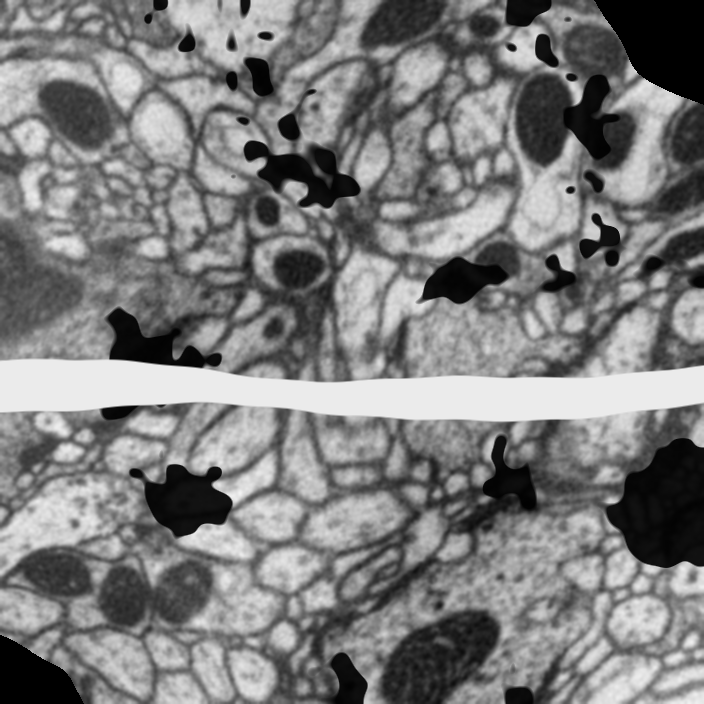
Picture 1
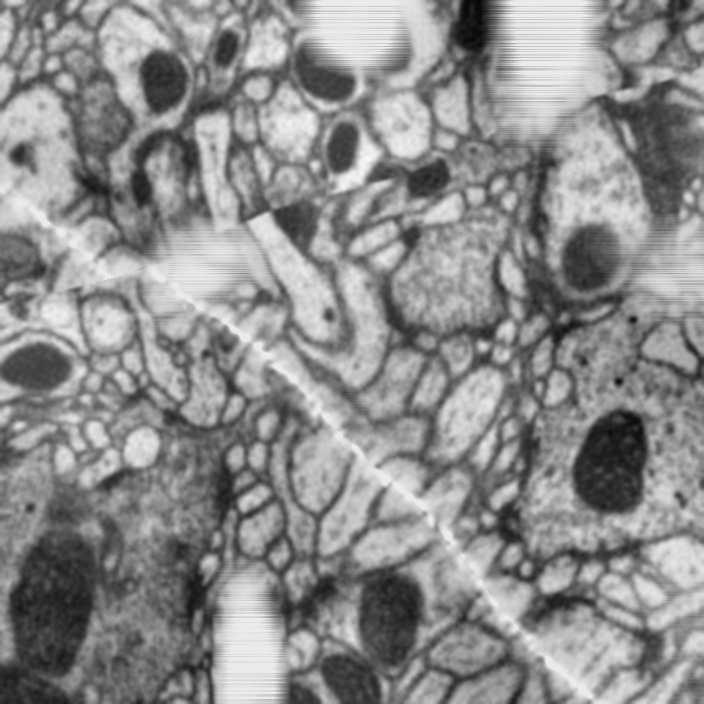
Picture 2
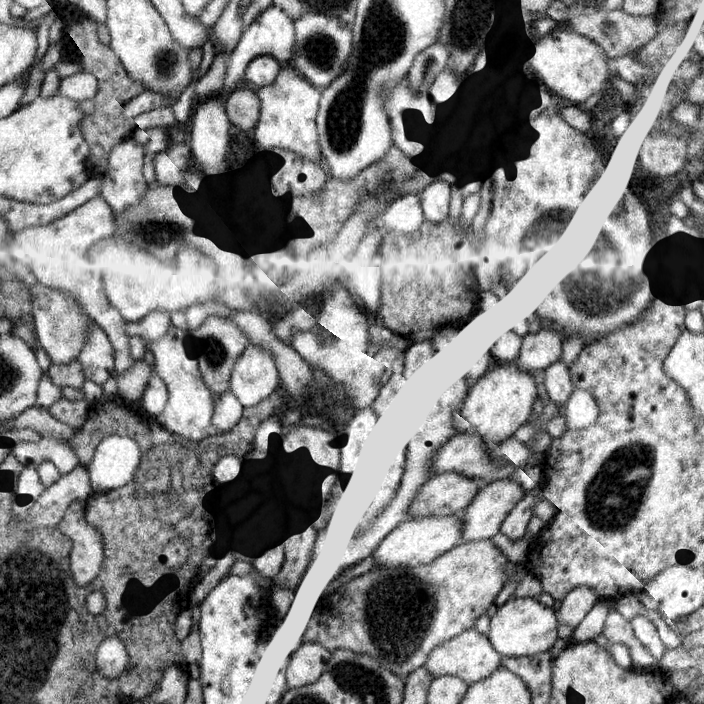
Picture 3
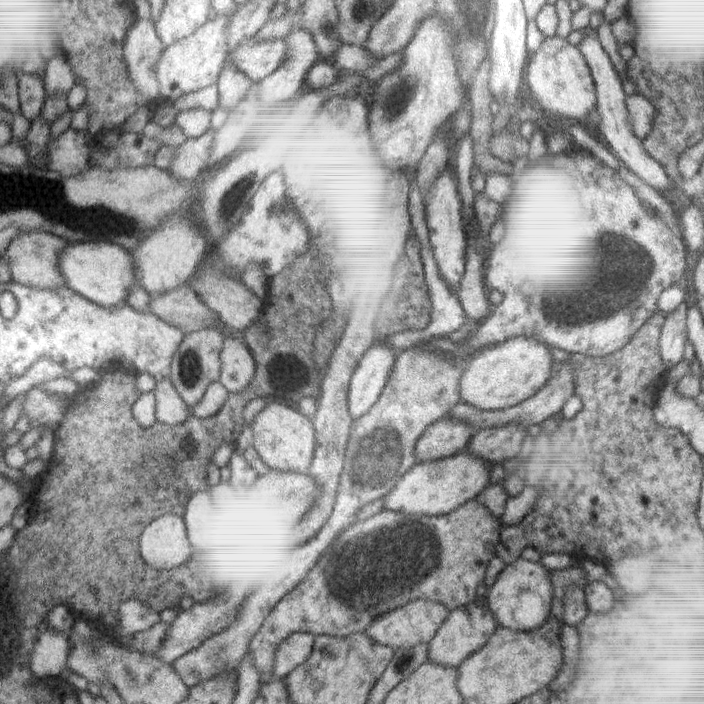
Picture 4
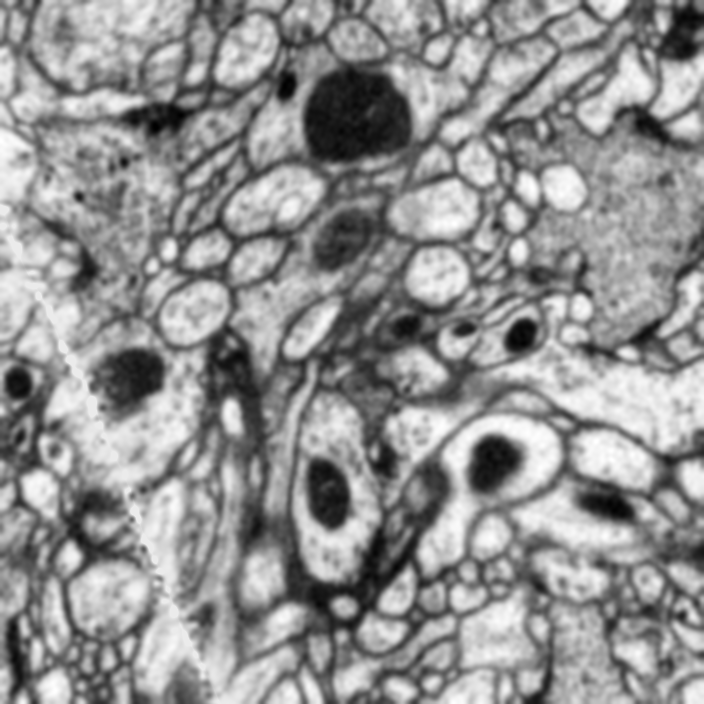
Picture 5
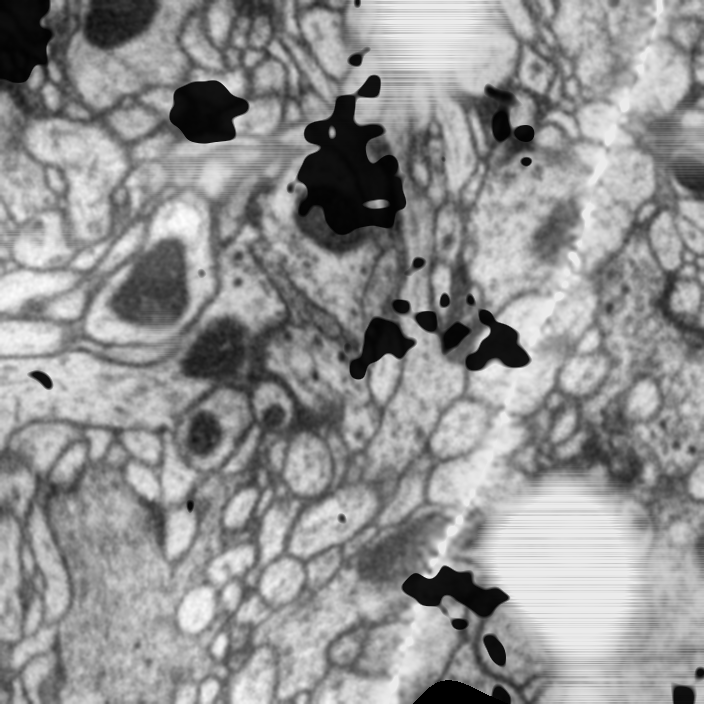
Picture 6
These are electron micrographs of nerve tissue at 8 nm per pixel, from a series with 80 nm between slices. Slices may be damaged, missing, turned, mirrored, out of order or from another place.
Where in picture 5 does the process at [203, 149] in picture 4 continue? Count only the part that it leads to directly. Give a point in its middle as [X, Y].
[490, 534]

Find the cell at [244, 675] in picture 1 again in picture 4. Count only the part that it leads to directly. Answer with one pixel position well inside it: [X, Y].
[521, 602]

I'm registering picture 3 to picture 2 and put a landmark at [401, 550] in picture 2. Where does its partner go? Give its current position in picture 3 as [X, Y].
[417, 558]

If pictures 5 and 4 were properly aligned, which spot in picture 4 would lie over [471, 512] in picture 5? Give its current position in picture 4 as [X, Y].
[189, 180]

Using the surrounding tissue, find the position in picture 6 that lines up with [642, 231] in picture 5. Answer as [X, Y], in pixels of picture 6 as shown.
[120, 617]

